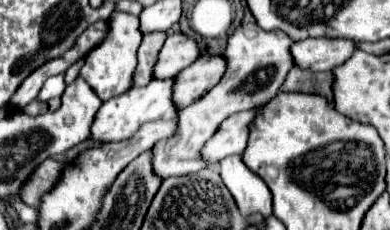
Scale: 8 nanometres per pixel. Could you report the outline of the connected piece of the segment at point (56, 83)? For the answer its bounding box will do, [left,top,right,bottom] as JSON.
[37,74,65,102]

